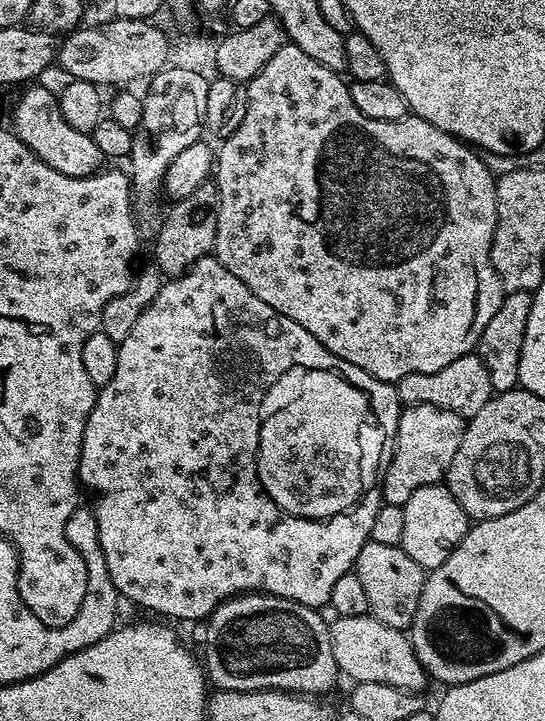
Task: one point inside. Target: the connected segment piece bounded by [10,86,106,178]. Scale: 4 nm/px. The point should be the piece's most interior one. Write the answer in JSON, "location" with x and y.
{"location":[37,120]}

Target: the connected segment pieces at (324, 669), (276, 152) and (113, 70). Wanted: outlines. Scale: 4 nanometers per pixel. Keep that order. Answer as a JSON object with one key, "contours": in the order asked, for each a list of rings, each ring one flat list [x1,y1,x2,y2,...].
{"contours":[[[246,592,231,596,212,611,204,626,202,663,207,679,217,689,257,692,276,688,279,692,324,694,320,692,330,691,336,684,336,676,341,675,335,662,328,625,317,609,307,608,293,600,271,596,269,592]],[[285,42,282,50,278,50,278,54,274,54,274,58,270,58,270,62,266,62,266,66,262,66,262,70,258,70,255,78,247,81,246,118,242,118,236,133,221,143,224,145,218,148,214,156,214,180,220,183,220,196,218,195,216,205,218,234,216,235,214,255,218,262,222,262,222,266,226,266,226,270,230,270,230,274,234,274,234,278,238,278,238,282,245,284,258,298,262,298,262,302,266,302,266,306,274,306,274,310,278,310,278,314,290,318,290,322,298,322,298,326,302,326,302,330,314,334,314,338,318,338,318,342,322,342,322,346,326,346,326,350,330,350,330,354,366,370,366,374,389,382,398,382,410,374,434,374,438,370,442,370,442,366,450,366,450,362,469,355,477,347,483,337,483,331,490,323,490,318,497,314,506,295,502,282,492,265,492,239,496,229,497,177,493,176,487,166,483,164,483,158,479,151,473,150,463,140,457,140,449,132,438,130,438,126,434,126,422,118,411,114,394,122,366,118,366,114,362,114,362,110,358,110,358,106,354,106,351,87,347,83,344,85,343,79,345,80,345,77,341,73,322,66,322,62,314,62,314,58,309,58,302,50,298,50,298,46]],[[111,19,93,28,81,26,63,37,55,63,64,67,65,77,97,86,132,86,135,80,147,81,166,67,170,40,164,37,162,29,146,20]]]}

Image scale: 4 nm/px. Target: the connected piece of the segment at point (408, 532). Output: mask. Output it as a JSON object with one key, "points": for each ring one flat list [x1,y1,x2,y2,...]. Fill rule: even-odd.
{"points":[[443,483,431,484,414,490,414,494,410,494,410,502,402,507,404,522,399,547,426,570,442,566,442,562,450,558,450,554,458,546,458,542,462,542,470,527,470,518,466,510,458,506,458,498,454,498,454,494,450,494]]}

